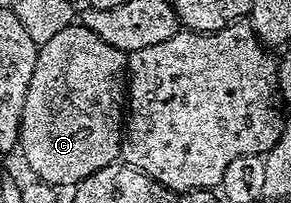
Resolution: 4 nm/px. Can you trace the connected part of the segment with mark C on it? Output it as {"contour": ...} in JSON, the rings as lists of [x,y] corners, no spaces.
{"contour":[[[81,23],[72,24],[64,31],[59,31],[52,39],[48,39],[48,43],[40,46],[38,62],[35,71],[32,73],[31,83],[28,84],[27,98],[24,99],[20,140],[21,148],[26,148],[26,165],[34,172],[31,174],[37,180],[44,181],[46,184],[55,187],[63,187],[62,185],[73,187],[84,179],[88,179],[88,175],[100,171],[100,167],[108,167],[119,160],[122,151],[122,134],[124,132],[124,78],[127,73],[127,54],[122,53],[108,43],[104,43],[104,39],[100,39],[100,35],[92,35],[92,31]]]}

